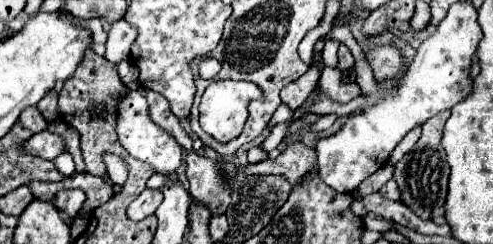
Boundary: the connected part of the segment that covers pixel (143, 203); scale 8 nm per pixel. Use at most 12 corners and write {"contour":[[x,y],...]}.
{"contour":[[144,189],[128,207],[134,221],[152,215],[162,203],[160,189]]}

